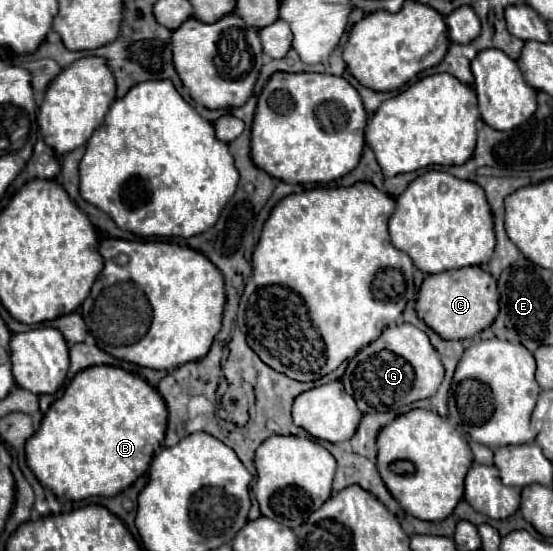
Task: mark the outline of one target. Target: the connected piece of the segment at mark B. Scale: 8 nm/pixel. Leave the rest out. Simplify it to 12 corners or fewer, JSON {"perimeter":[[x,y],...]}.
{"perimeter":[[116,366],[74,376],[26,442],[58,498],[146,474],[168,410]]}

